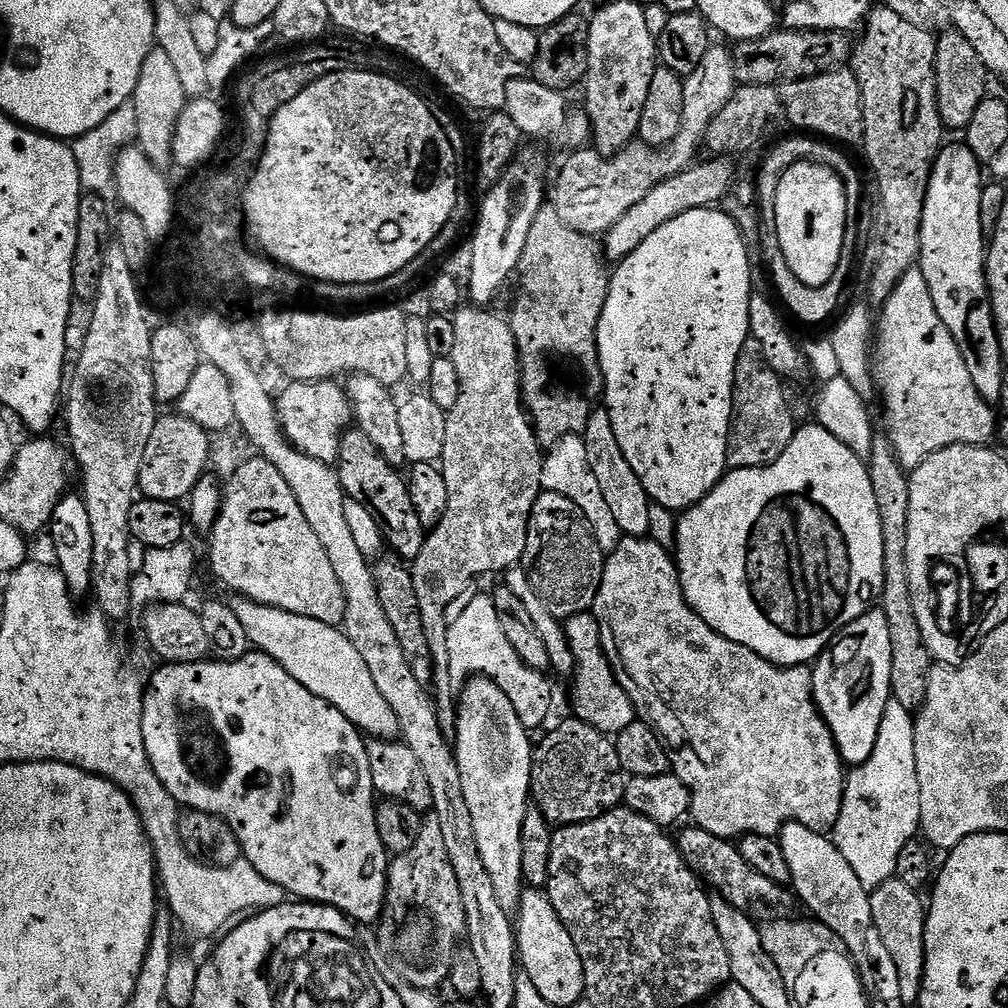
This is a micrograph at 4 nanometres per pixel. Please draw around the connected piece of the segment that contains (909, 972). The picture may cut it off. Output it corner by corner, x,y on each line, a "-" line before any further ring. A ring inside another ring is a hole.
895,878
887,880
886,882
882,882
882,886
871,889
870,895
872,898
872,901
870,902
870,910
874,914
874,926
878,926
878,934
882,934
882,943
886,945
886,951
889,952
890,959
893,960
894,966
898,966
898,979
900,988
902,989
902,998
900,1000
906,1006
915,1005
920,999
920,987
924,981
924,917
926,915
925,901
923,899
920,901
921,893
917,891
917,889
906,886
906,882
902,882
901,880
897,880

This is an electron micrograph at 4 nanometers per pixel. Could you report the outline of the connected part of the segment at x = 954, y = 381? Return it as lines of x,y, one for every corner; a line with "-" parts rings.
919,267
908,268
906,274
902,274
896,289
889,294
887,300
883,301
882,308
884,313
880,316
880,329
876,332
876,384
880,387
881,398
884,399
884,424
888,427
886,435
888,441
894,446
898,462
905,470
911,470
919,466
930,454
955,444
987,445
988,439
993,439
994,436
992,427
996,422
996,414
993,405
987,404
978,394
978,389
975,388
969,372
966,371
966,361
958,351
958,342
954,342
950,330
946,330
946,322
942,322
942,318
938,318
938,310
934,310
934,298
930,298
930,286
926,286
926,278
920,273

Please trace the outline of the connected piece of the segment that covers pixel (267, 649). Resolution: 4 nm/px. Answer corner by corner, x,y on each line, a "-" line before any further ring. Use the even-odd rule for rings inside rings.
233,595
230,605
246,630
249,645
274,658
294,682
302,682
310,694
342,710
361,733
377,740
396,740
400,736
398,718
390,702
386,702
378,686
374,686
374,674
370,674
366,662
362,662
362,654
354,650
354,642
350,642
337,625
318,622
302,614
290,614
281,608
247,600
244,596

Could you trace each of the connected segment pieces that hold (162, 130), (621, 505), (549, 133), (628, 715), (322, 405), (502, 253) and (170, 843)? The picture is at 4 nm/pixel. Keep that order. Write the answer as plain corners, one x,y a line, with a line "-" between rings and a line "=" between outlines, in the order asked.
153,47
152,53
142,62
138,86
130,103
134,106
134,115
138,118
135,143
146,154
146,158
150,158
150,162
161,170
167,169
166,166
169,167
173,163
175,124
189,99
182,90
182,82
168,55
161,48
=
600,406
593,411
582,435
586,446
586,458
590,458
590,470
594,478
598,478
599,499
604,500
613,522
621,528
624,536
647,537
653,503
649,500
638,474
634,474
630,462
626,462
626,454
622,454
618,446
618,437
614,435
614,426
608,417
607,407
=
521,78
512,80
506,86
503,111
508,112
510,118
514,118
521,137
541,136
544,140
553,140
560,148
580,150
589,143
592,124
588,120
587,111
575,112
574,109
568,108
568,98
565,93
550,90
534,79
=
587,611
567,617
563,621
563,626
576,663
574,675
570,680
572,704
576,707
575,719
585,720
587,724
605,734
615,734
626,730
626,726
630,726
637,720
638,709
626,694
626,690
622,690
612,669
612,663
604,652
600,637
600,623
591,611
=
335,379
288,382
274,400
274,415
285,438
299,452
329,466
335,465
340,453
340,437
354,420
353,401
347,391
336,384
339,383
=
527,150
521,151
487,191
480,204
480,217
476,220
476,237
470,240
473,269
466,292
476,306
491,305
491,300
503,290
504,283
513,279
530,226
538,216
538,210
545,207
544,168
539,158
=
176,812
170,820
146,818
143,819
143,830
155,855
163,897
165,894
167,907
181,927
183,925
200,936
212,936
236,914
263,911
285,903
284,888
258,873
249,860
241,858
227,865
209,865
196,860
182,842
179,821
180,815

